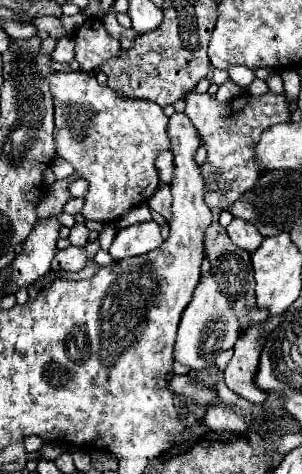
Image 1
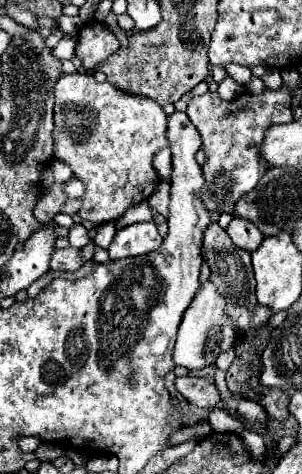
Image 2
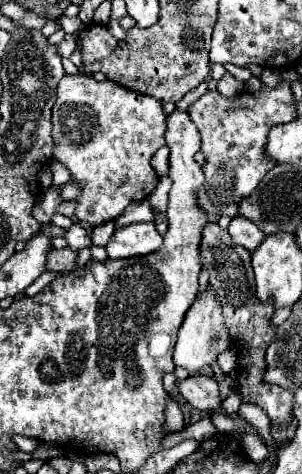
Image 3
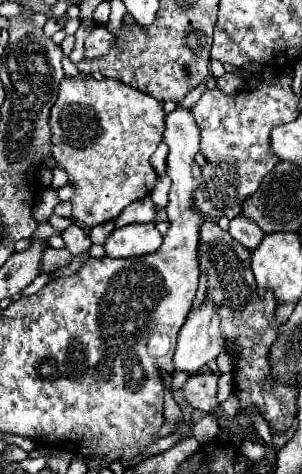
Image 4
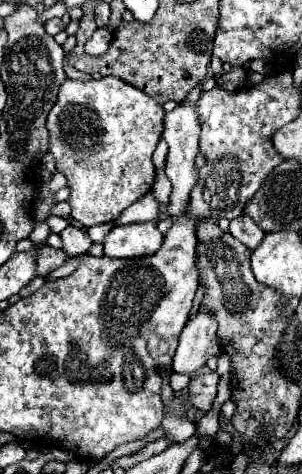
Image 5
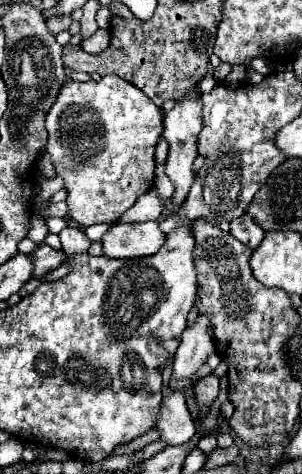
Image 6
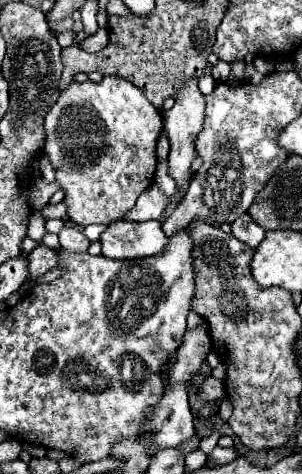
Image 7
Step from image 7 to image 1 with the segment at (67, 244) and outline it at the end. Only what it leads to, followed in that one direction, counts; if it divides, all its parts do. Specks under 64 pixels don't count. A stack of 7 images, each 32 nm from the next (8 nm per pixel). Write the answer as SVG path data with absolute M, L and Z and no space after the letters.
M74 224L72 228L70 228L70 236L68 236L68 240L70 240L70 244L72 246L78 246L78 248L82 248L82 246L86 246L86 242L88 242L88 228L84 226L84 224Z

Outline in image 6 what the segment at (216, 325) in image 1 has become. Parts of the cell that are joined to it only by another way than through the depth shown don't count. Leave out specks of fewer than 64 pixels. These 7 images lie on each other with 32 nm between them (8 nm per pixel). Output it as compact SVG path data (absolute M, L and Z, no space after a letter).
M198 316L194 326L188 326L182 334L180 346L174 354L174 378L192 378L196 370L214 352L212 324L208 318Z

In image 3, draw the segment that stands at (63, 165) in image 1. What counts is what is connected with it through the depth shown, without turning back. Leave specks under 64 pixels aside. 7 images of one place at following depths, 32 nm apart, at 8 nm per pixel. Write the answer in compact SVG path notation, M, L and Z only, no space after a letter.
M52 162L52 166L50 166L50 170L52 170L52 184L54 186L64 186L68 180L70 180L70 176L68 176L68 170L62 166L62 164L58 164L58 162Z

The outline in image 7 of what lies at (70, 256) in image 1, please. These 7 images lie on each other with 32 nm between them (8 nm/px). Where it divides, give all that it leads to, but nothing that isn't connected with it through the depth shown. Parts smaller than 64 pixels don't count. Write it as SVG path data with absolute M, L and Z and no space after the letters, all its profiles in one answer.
M38 244L28 256L28 282L34 282L38 276L46 274L56 266L56 252L44 244Z

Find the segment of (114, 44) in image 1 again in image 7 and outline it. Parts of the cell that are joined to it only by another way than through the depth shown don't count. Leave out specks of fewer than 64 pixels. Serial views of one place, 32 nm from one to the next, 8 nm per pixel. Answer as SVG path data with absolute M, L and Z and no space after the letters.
M98 28L94 34L86 36L78 46L84 52L100 52L106 44L108 44L108 30L106 28Z

